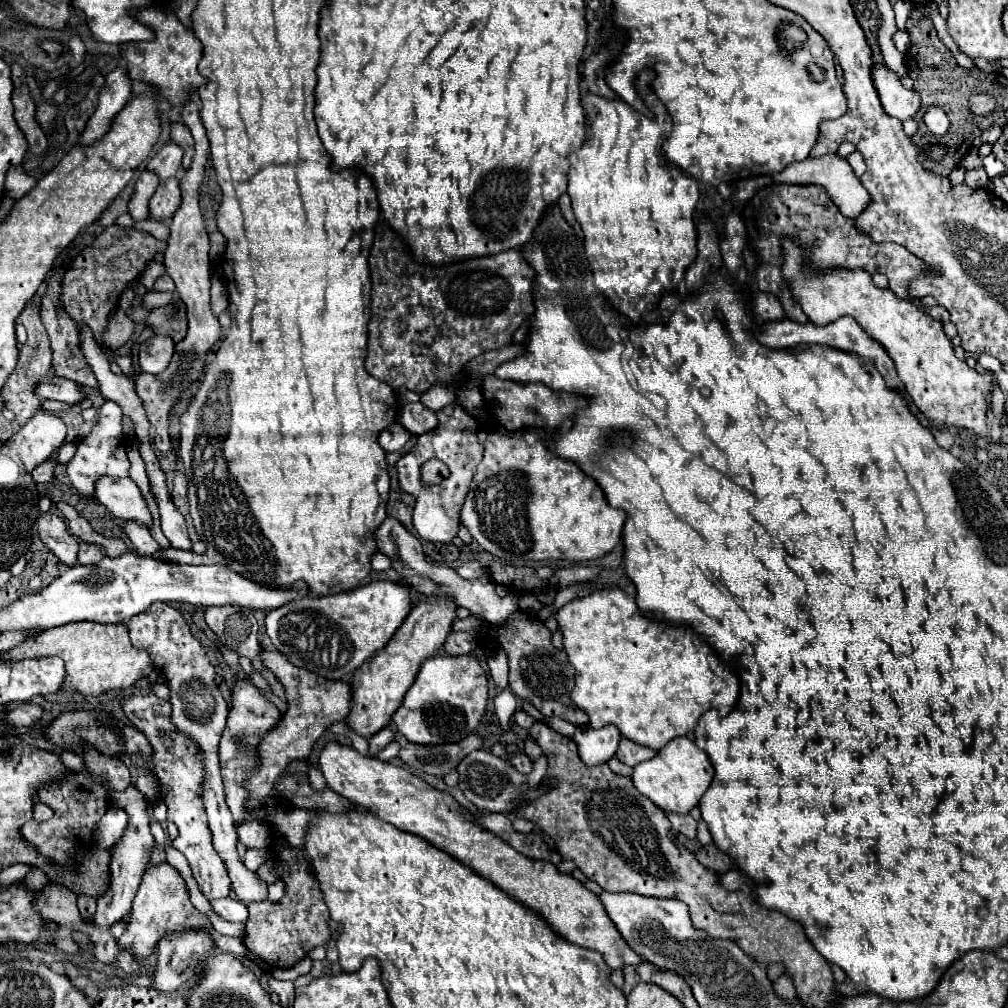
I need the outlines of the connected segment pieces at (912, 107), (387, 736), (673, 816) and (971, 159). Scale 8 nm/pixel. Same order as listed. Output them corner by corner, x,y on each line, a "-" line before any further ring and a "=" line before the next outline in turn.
874,65
872,77
882,107
890,117
904,121
904,119
912,119
918,113
920,95
914,89
906,89
894,71
890,71
884,65
=
388,725
382,731
378,731
374,737
370,737
370,755
378,755
392,739
394,739
394,729
=
668,813
668,819
672,823
672,829
676,833
682,833
686,837
696,837
696,821
686,813
686,815
680,815
680,813
=
972,147
972,149
968,151
968,155
962,159
960,165
962,165
964,169
976,169
976,167
982,167
982,157
980,157
978,149

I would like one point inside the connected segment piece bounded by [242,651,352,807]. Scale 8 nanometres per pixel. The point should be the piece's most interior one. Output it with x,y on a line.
314,703

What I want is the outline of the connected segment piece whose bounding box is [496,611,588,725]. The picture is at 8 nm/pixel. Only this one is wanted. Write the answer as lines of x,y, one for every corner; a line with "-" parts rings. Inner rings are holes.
518,611
516,619
510,619
508,629
496,631
496,641
508,653
510,689
514,695
532,703
546,717
560,717
574,725
588,725
588,715
580,711
570,699
570,691
574,687
574,667
568,661
568,653
552,645
552,633
542,621

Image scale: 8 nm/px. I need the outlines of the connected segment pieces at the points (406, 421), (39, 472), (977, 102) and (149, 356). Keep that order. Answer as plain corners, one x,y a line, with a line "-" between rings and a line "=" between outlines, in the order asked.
408,403
402,407
400,425
408,427
408,431
412,431
412,435
422,435
422,433
428,433
438,427
438,417
422,403
=
44,461
36,469
32,469
32,479
36,483
48,483
48,481
52,481
54,479
54,463
52,461
=
974,95
970,101
970,109
978,115
988,115
996,107
996,101
990,95
=
156,335
154,339
148,339
140,347
140,367
146,373
156,375
168,367
172,353
174,353
174,341
164,335

